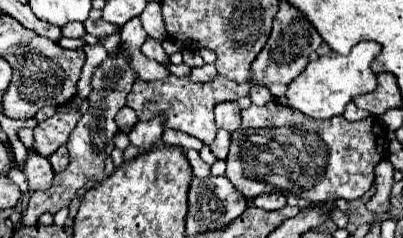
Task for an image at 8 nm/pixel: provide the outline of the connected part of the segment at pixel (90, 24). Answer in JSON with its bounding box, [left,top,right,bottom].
[83,18,117,38]

